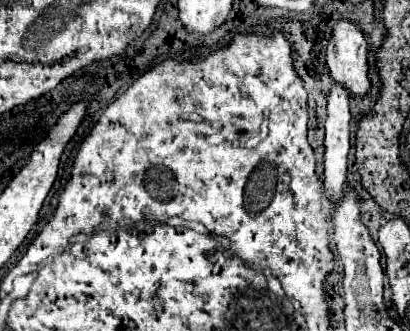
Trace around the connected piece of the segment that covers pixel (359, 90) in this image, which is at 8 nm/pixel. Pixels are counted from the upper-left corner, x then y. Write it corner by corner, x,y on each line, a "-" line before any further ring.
350,19
336,21
334,35
326,49
326,63
334,83
348,89
352,97
362,99
370,93
366,39

